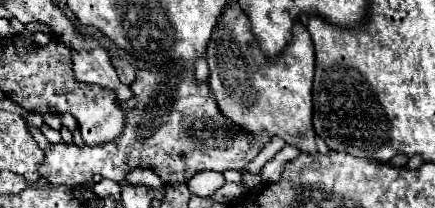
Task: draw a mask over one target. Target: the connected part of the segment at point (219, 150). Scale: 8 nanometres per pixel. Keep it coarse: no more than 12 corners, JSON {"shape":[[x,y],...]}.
{"shape":[[194,63],[142,69],[118,139],[50,145],[38,169],[78,187],[154,169],[188,183],[260,153]]}

